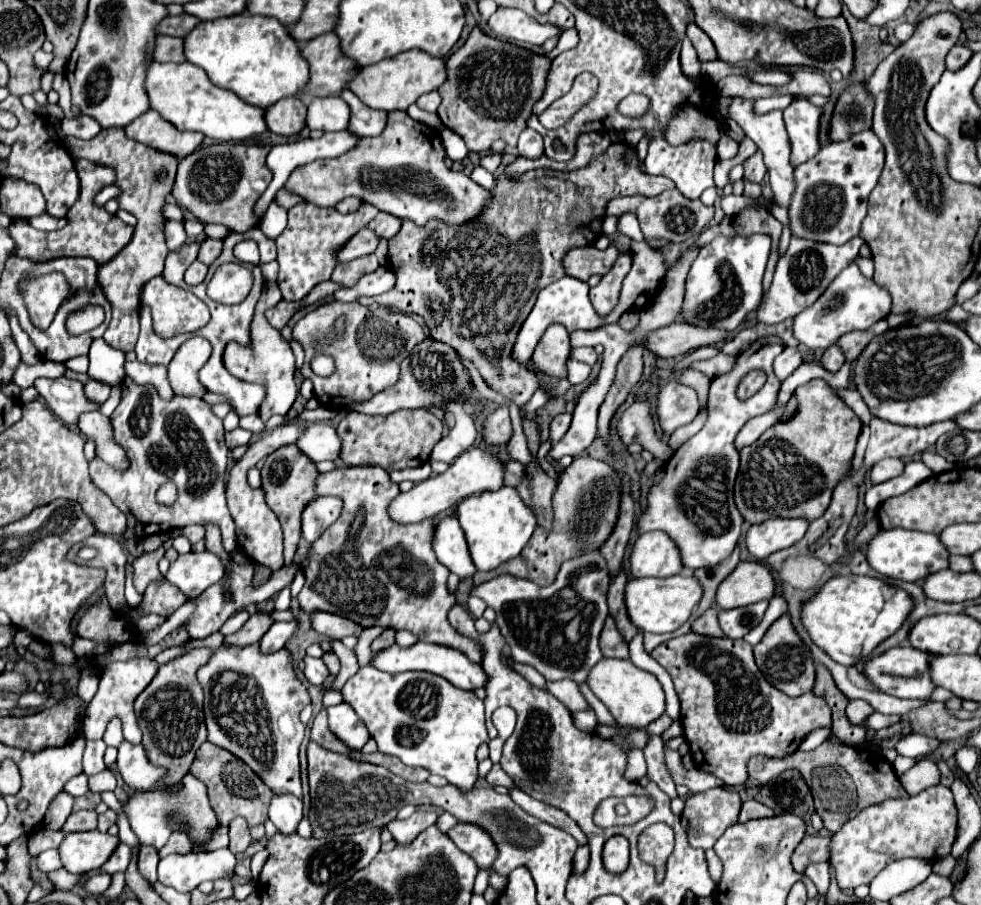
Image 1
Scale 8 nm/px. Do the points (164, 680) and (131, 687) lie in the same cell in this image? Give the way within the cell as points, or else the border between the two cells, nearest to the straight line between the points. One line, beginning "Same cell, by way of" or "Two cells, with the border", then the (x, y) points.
Two cells, with the border (142, 744), (142, 731), (139, 729), (136, 720), (134, 702), (145, 690), (145, 687), (151, 683), (152, 678), (157, 674), (158, 666)

